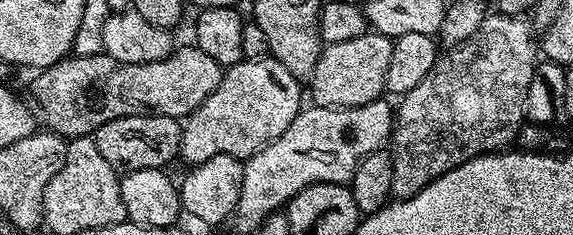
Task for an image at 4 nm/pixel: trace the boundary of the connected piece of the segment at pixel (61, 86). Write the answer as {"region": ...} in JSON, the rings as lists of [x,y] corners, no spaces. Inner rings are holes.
{"region":[[[195,45],[174,50],[163,61],[150,63],[124,63],[104,53],[73,53],[55,65],[38,70],[29,83],[28,98],[45,127],[70,140],[92,136],[99,125],[107,125],[107,121],[119,117],[162,115],[184,120],[219,89],[222,74],[222,67]]]}

